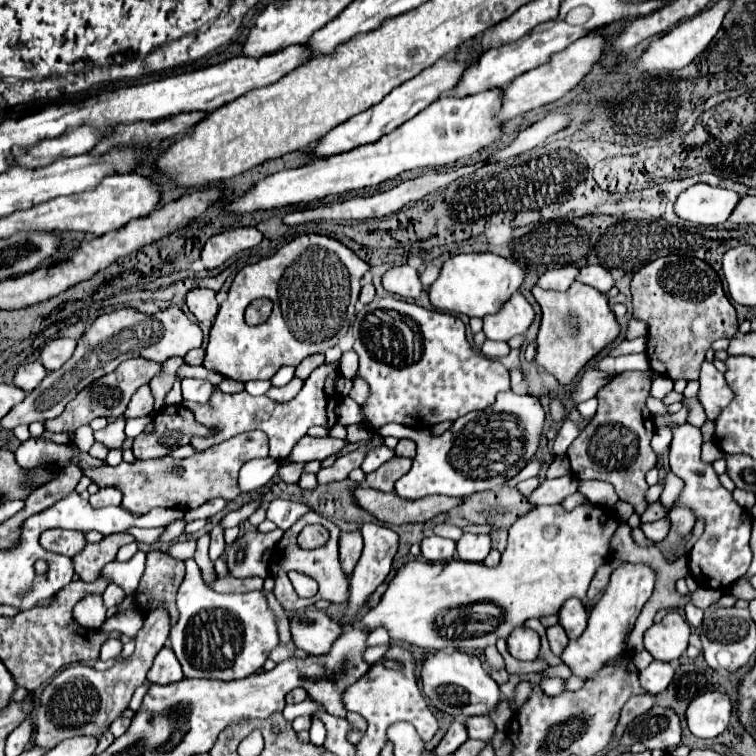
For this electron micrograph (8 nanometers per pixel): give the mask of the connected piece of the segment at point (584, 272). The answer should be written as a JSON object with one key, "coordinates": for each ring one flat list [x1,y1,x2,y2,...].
{"coordinates":[[589,265,589,267,579,269,577,281,595,287,595,289,601,291,601,293,607,293,607,291,615,285,611,273,609,273,607,269,603,269,603,267,599,267,599,265]]}

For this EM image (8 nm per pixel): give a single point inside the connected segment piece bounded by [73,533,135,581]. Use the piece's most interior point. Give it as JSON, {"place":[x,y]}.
{"place":[88,564]}

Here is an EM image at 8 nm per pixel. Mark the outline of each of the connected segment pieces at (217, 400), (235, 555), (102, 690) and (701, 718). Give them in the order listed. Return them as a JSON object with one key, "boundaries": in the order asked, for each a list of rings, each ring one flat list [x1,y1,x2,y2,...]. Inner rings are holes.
{"boundaries":[[[323,363,321,367,317,367,307,377,299,395,295,395,287,403,277,403,277,401,273,401,265,395,263,397,251,397,247,391,229,395,229,393,221,393,219,389,213,391,209,403,199,404,184,401,182,405,195,413,195,420,198,423,207,427,219,427,217,435,211,435,211,437,205,437,205,439,195,437,195,439,191,439,191,445,193,445,195,451,203,451,203,449,207,449,215,443,221,443,225,439,235,437,237,433,261,429,269,437,269,457,281,461,289,455,293,445,307,433,309,427,321,425,325,429,331,429,337,423,337,417,333,413,333,407,337,405,337,399,339,399,339,395,335,391,335,379,337,379,337,363,335,365]],[[281,529,271,533,251,531,241,537,233,545,227,547,227,567,233,577,269,577,269,569,263,563,261,555,265,549,273,547,283,537]],[[165,607,149,611,145,623,135,637,135,651,129,659,121,659,109,671,95,671,93,667,75,663,55,675,39,693,35,707,35,743,45,751,53,749,63,739,75,735,101,735,109,725,127,709,133,691,145,683,145,675,151,669,155,655,163,649,171,629,171,619]],[[711,691,693,699,685,711,687,727,695,737,715,739,721,735,731,719,731,701,725,693]]]}

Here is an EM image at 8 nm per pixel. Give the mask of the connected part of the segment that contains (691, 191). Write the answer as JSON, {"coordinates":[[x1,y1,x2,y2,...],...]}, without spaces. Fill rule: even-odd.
{"coordinates":[[697,183,679,195,675,213,699,225,721,225,729,219,739,199,741,197,731,189]]}

